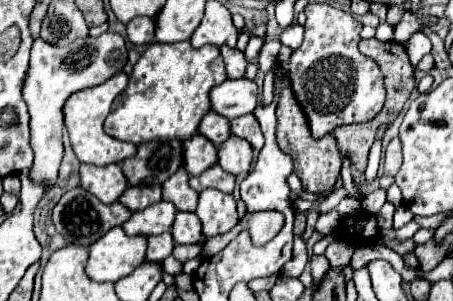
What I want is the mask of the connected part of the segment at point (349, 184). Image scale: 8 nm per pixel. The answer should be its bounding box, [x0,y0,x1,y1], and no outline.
[341,157,358,197]

